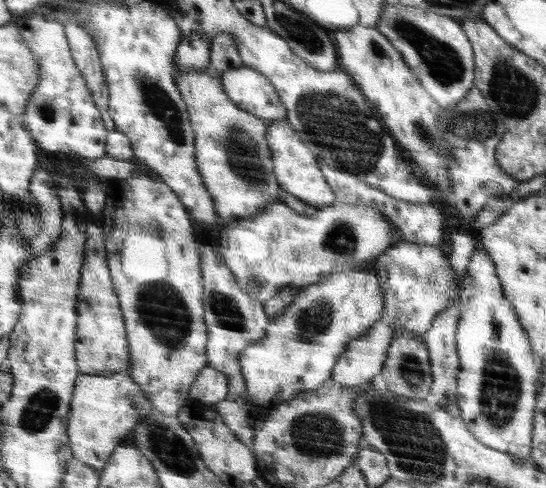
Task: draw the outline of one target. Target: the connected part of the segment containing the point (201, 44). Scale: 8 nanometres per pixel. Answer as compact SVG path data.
M205 34L183 36L177 46L177 69L182 73L204 71L211 63L212 39Z

